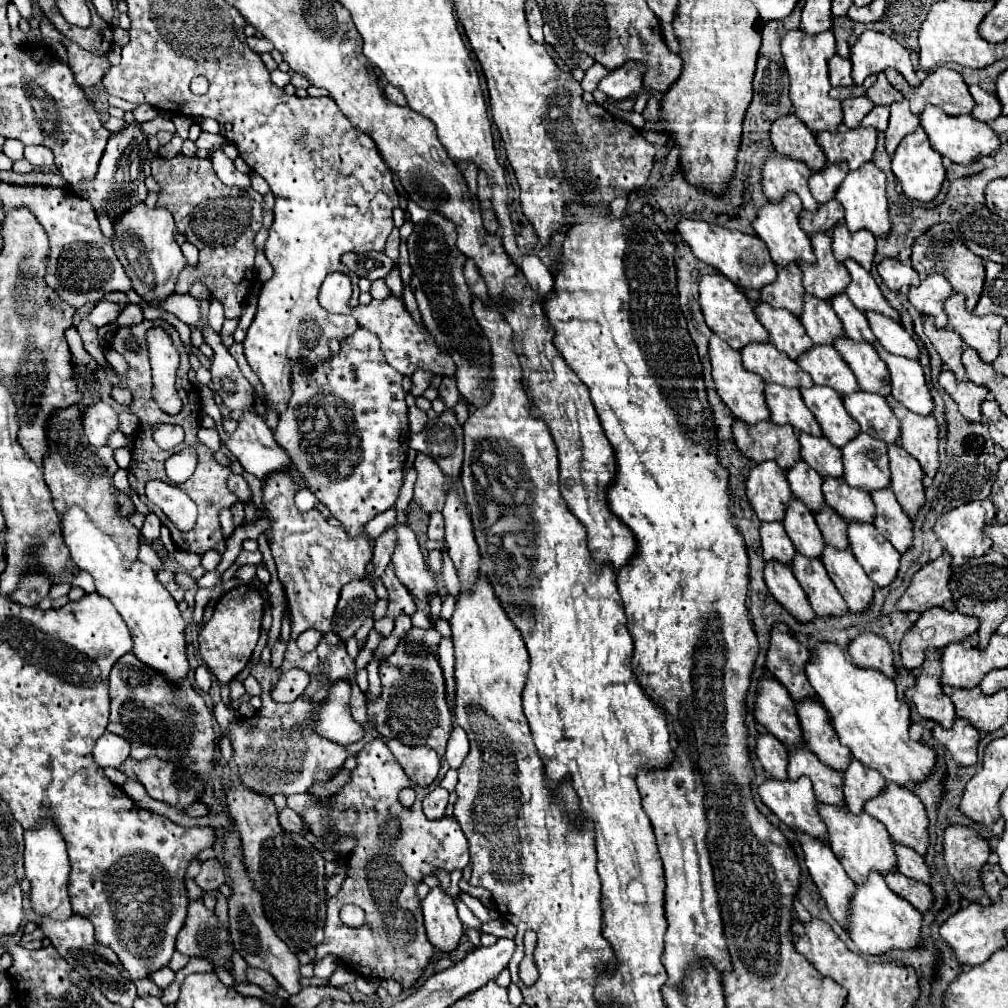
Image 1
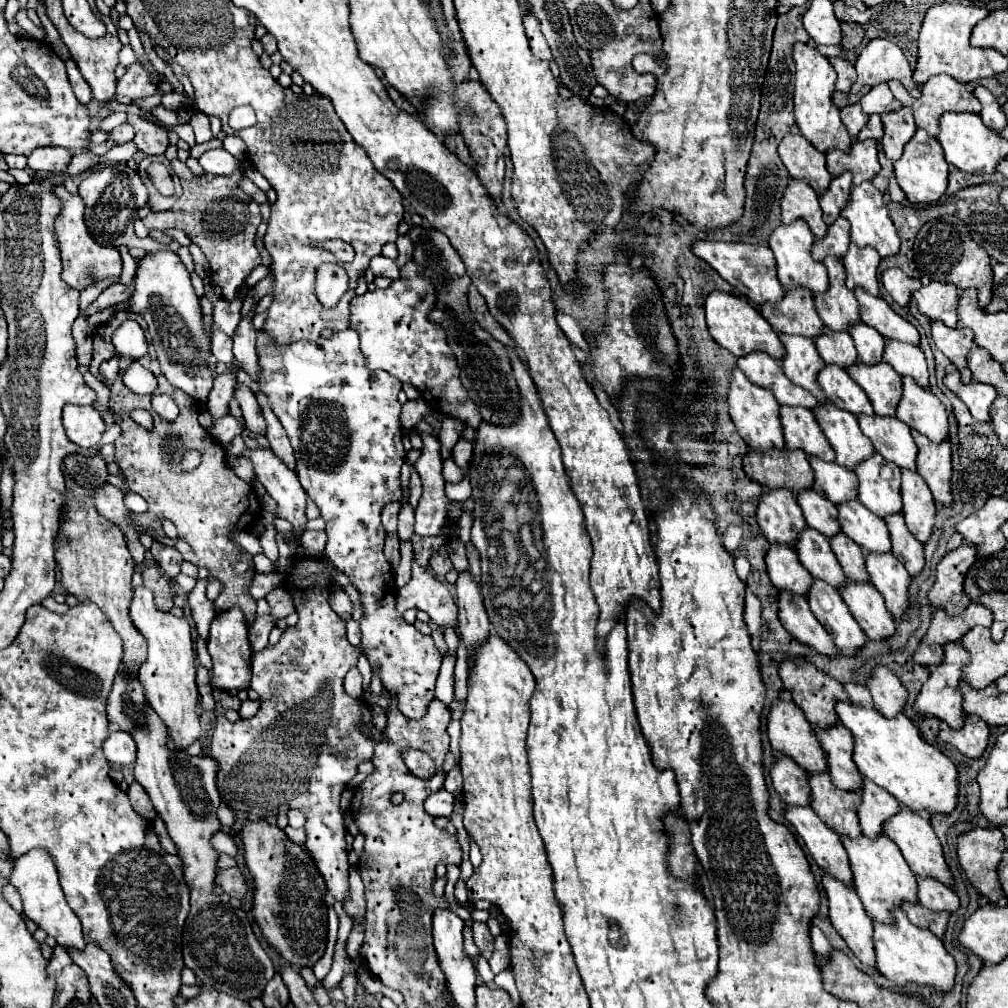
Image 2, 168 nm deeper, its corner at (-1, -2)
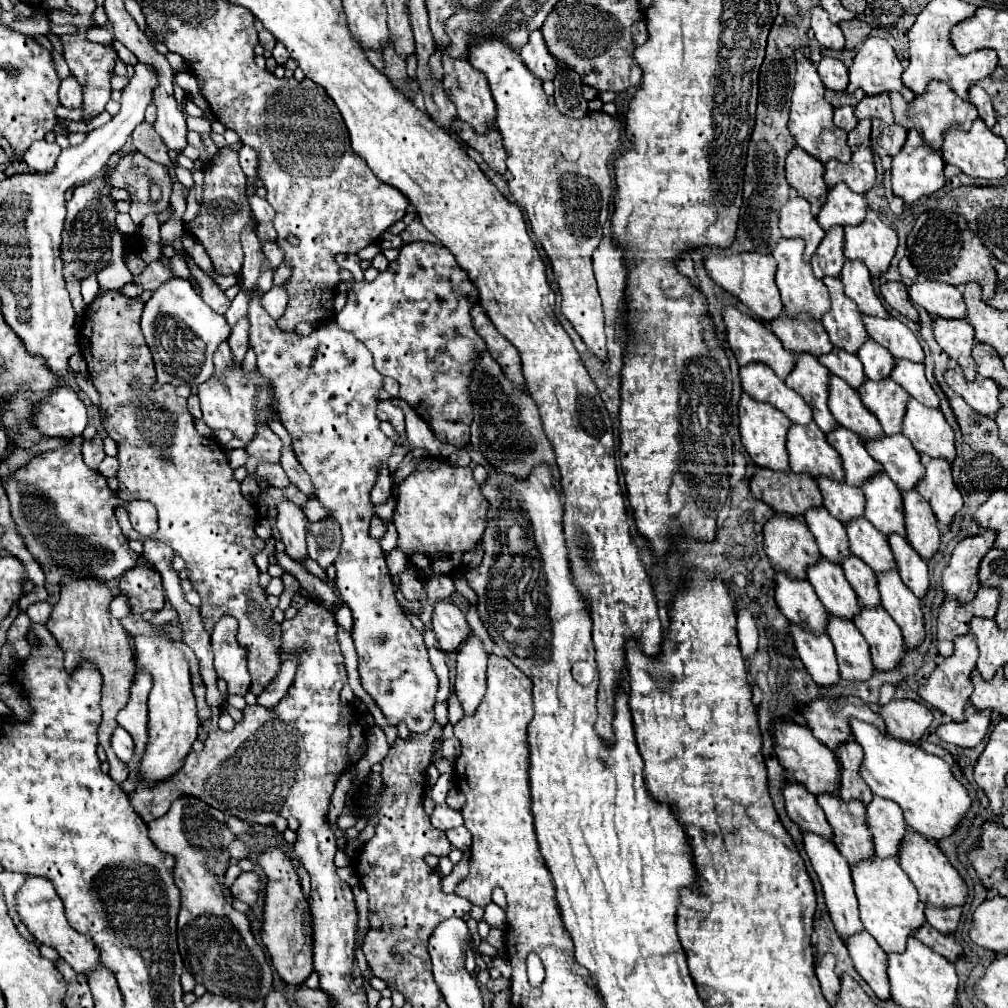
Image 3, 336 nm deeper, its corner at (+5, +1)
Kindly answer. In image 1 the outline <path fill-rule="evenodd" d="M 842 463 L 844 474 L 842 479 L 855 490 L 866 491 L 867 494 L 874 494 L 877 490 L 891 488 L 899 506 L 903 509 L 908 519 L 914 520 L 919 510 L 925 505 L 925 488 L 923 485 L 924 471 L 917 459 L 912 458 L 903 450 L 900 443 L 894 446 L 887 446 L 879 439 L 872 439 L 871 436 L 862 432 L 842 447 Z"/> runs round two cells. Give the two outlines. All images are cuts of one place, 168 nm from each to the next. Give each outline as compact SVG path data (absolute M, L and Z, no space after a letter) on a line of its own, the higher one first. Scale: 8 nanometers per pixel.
M862 432L842 447L842 479L855 490L874 494L891 486L888 446Z
M900 443L888 446L891 470L891 486L899 506L908 519L914 520L925 505L924 471L917 459L903 450Z

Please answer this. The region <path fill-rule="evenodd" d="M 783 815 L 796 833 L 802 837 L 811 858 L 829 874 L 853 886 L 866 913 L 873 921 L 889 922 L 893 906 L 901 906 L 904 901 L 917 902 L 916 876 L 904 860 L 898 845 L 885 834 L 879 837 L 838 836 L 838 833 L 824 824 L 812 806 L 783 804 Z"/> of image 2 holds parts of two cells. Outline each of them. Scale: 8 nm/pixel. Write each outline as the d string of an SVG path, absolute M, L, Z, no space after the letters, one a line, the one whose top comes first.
M783 804L783 815L802 837L811 858L829 874L853 886L853 875L846 850L838 833L824 824L812 806Z
M863 834L854 838L842 835L840 842L852 870L853 888L873 921L889 922L893 906L901 906L904 901L917 902L916 876L892 839L885 834L874 838Z

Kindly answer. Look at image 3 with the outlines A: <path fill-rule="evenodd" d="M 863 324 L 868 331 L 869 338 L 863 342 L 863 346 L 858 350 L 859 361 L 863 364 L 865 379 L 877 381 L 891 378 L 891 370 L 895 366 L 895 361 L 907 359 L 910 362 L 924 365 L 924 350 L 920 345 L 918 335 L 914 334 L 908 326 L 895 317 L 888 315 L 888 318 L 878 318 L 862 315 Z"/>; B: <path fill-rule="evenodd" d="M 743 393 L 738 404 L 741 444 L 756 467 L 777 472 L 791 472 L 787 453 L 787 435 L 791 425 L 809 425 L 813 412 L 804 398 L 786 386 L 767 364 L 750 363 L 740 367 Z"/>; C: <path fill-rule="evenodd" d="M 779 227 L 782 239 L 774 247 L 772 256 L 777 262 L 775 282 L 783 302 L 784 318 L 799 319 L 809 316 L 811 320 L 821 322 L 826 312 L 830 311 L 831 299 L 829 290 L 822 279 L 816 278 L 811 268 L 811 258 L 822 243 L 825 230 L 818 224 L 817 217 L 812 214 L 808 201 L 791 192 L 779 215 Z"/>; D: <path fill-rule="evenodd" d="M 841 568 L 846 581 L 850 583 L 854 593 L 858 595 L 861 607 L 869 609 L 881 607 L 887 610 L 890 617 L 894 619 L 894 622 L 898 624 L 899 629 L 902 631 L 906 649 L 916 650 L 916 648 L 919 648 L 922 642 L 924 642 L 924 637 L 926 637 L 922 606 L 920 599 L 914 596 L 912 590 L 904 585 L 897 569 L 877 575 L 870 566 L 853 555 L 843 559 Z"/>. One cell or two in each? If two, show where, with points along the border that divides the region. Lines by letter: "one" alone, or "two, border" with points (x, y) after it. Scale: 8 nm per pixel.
A: two, border (869, 337), (881, 345), (895, 360)
B: two, border (743, 393), (745, 392), (753, 399), (764, 401), (779, 409), (792, 424)
C: two, border (783, 237), (798, 237), (804, 243), (802, 257), (810, 263)
D: two, border (877, 575), (877, 589), (880, 595), (881, 606)

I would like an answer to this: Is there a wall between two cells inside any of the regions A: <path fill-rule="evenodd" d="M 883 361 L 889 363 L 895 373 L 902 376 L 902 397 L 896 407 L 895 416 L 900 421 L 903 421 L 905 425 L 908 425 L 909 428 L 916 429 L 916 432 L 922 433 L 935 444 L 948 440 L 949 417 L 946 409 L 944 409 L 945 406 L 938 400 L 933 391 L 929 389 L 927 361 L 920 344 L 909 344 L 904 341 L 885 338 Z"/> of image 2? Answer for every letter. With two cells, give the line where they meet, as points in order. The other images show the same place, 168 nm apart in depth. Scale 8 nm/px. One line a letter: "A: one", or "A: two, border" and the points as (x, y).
A: two, border (902, 376), (907, 374), (928, 388)

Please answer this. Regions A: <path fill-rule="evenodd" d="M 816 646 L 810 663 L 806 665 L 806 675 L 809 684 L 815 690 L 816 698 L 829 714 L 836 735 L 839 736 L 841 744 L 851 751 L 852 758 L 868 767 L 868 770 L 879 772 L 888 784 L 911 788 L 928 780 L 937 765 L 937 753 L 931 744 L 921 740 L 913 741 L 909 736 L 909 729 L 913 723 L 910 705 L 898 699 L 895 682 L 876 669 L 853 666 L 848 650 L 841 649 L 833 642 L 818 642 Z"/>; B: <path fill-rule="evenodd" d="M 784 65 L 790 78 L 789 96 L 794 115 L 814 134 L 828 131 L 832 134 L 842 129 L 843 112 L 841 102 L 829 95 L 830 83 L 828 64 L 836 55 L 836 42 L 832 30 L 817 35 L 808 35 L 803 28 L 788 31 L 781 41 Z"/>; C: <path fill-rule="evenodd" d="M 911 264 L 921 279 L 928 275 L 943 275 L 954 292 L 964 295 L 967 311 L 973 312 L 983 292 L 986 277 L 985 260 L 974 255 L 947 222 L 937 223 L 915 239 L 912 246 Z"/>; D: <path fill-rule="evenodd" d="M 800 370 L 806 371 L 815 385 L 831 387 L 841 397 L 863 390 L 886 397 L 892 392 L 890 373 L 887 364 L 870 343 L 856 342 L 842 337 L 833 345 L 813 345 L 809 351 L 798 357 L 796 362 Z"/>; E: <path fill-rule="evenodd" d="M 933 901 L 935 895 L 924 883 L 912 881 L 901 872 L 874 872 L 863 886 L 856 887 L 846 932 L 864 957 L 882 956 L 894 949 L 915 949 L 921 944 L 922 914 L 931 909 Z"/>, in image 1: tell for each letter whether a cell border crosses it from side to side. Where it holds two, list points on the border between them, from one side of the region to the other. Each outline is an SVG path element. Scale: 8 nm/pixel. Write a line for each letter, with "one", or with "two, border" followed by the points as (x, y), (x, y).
A: one
B: one
C: one
D: two, border (833, 345), (836, 352), (853, 373), (860, 389)
E: two, border (882, 874), (881, 876), (886, 884), (921, 914)

